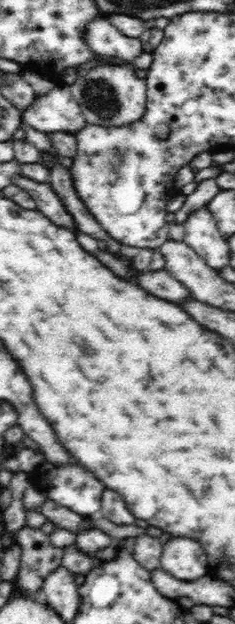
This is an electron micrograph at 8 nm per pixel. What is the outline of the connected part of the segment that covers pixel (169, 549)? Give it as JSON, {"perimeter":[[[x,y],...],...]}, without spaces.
{"perimeter":[[[170,537],[164,541],[160,568],[182,581],[196,581],[206,575],[206,553],[194,539]]]}

